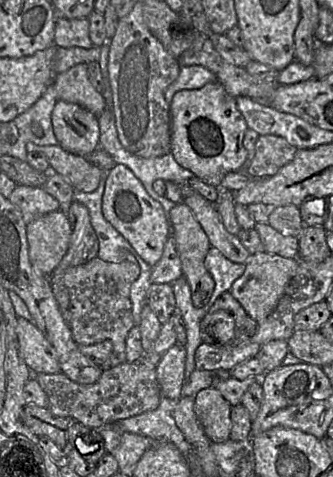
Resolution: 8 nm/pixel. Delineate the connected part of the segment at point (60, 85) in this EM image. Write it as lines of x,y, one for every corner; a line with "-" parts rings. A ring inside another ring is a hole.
87,63
74,65
57,74
54,85
59,99
77,103
96,116
100,115
107,106
103,95
89,80

